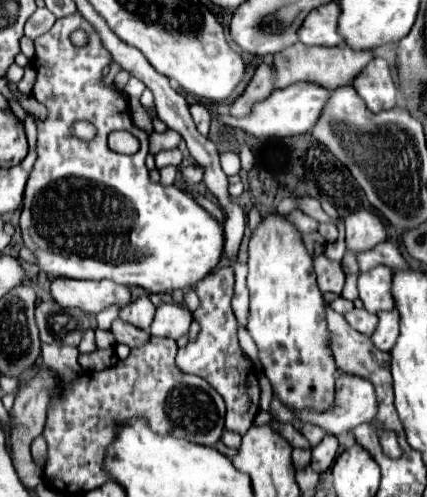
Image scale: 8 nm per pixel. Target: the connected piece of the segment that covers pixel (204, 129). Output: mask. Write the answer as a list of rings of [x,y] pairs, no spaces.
[[[197,103],[191,105],[189,111],[191,111],[191,115],[193,115],[193,121],[195,121],[197,131],[207,137],[207,135],[209,135],[209,125],[211,125],[211,115],[209,115],[209,111],[207,111],[203,105],[197,105]]]

